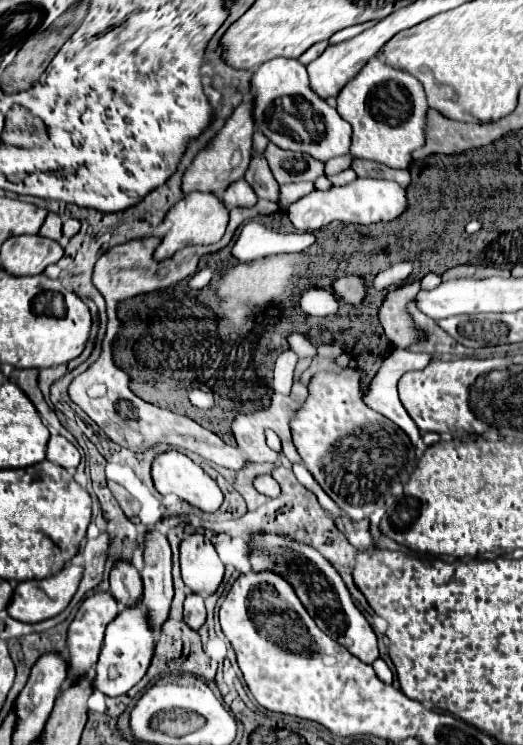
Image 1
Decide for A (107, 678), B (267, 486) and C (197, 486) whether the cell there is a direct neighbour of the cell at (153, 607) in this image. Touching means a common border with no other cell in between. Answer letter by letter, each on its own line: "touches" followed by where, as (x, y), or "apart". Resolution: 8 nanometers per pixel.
A: touches (148, 616)
B: apart
C: apart

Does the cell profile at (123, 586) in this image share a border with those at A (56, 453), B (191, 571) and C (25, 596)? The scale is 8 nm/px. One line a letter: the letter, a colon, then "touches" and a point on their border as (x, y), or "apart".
A: apart
B: apart
C: apart

